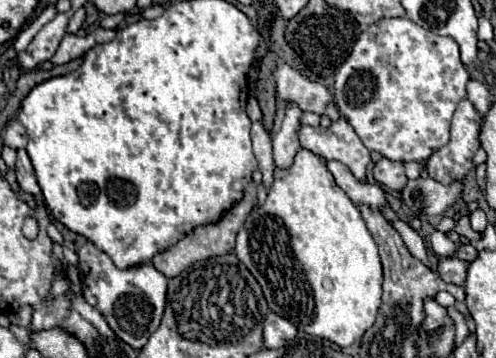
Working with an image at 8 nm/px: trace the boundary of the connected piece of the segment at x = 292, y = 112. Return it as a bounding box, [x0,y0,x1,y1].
[272,105,302,169]

